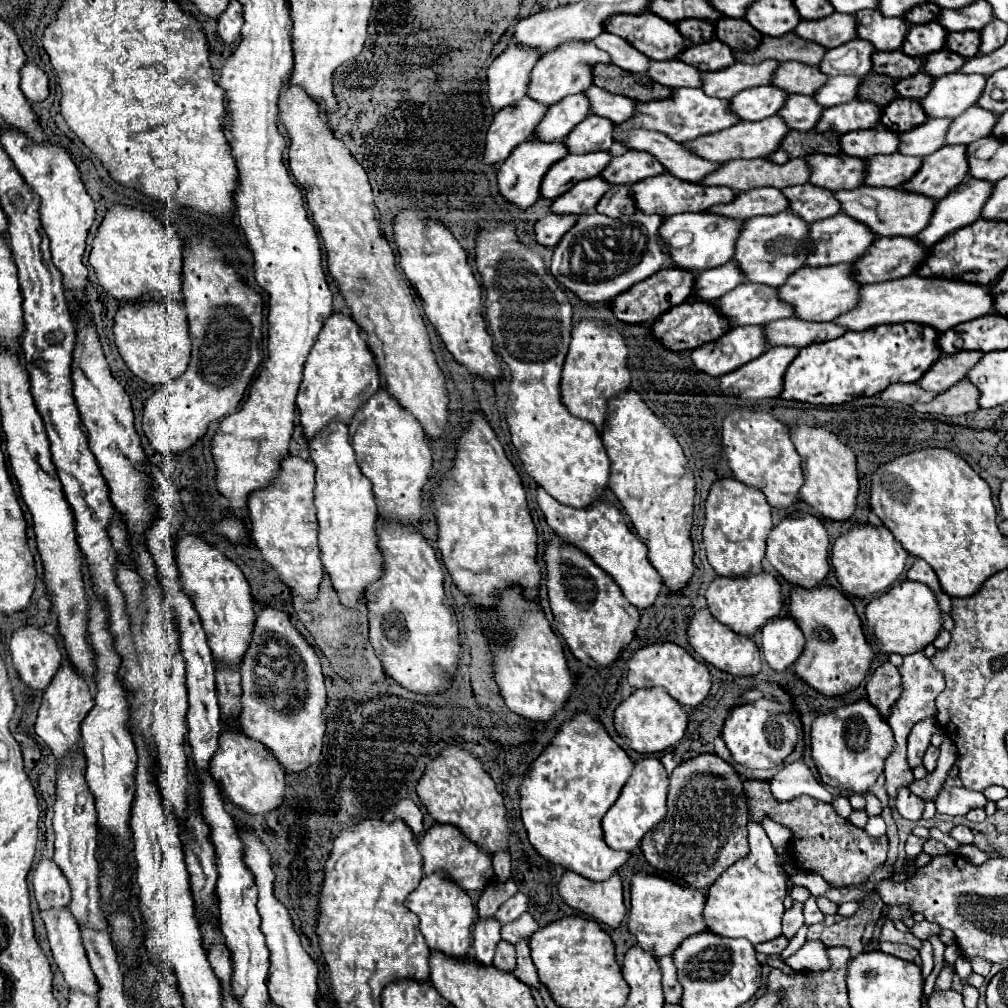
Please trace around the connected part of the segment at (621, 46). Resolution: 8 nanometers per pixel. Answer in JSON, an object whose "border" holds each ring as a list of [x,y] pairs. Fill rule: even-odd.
{"border":[[[602,32],[602,36],[598,36],[594,40],[594,44],[612,56],[612,64],[616,64],[628,72],[634,72],[634,74],[646,74],[648,72],[648,64],[652,60],[648,56],[644,56],[642,52],[638,52],[624,38],[620,38],[616,34]]]}

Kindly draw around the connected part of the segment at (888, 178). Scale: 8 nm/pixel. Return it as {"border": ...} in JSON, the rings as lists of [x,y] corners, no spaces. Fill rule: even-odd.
{"border":[[[892,154],[892,156],[870,156],[866,158],[866,162],[868,162],[868,174],[864,184],[900,188],[900,184],[906,184],[910,178],[916,176],[922,158]]]}

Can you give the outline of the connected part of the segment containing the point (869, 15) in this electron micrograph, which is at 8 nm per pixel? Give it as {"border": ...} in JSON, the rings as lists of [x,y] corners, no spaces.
{"border":[[[864,10],[856,12],[858,20],[858,38],[870,40],[876,50],[900,50],[908,24],[904,18],[888,18],[880,10]]]}

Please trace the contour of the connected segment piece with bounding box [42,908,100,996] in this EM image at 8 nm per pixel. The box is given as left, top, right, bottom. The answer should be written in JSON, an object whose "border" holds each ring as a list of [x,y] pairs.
{"border":[[[68,908],[64,912],[42,912],[42,920],[44,920],[46,930],[48,930],[48,942],[50,942],[54,960],[56,960],[60,972],[64,974],[68,988],[74,992],[82,992],[86,996],[98,996],[100,984],[98,984],[90,964],[88,964],[86,950],[84,950],[82,936],[80,936],[80,928],[78,928],[76,920],[72,920],[72,914],[68,912]]]}

